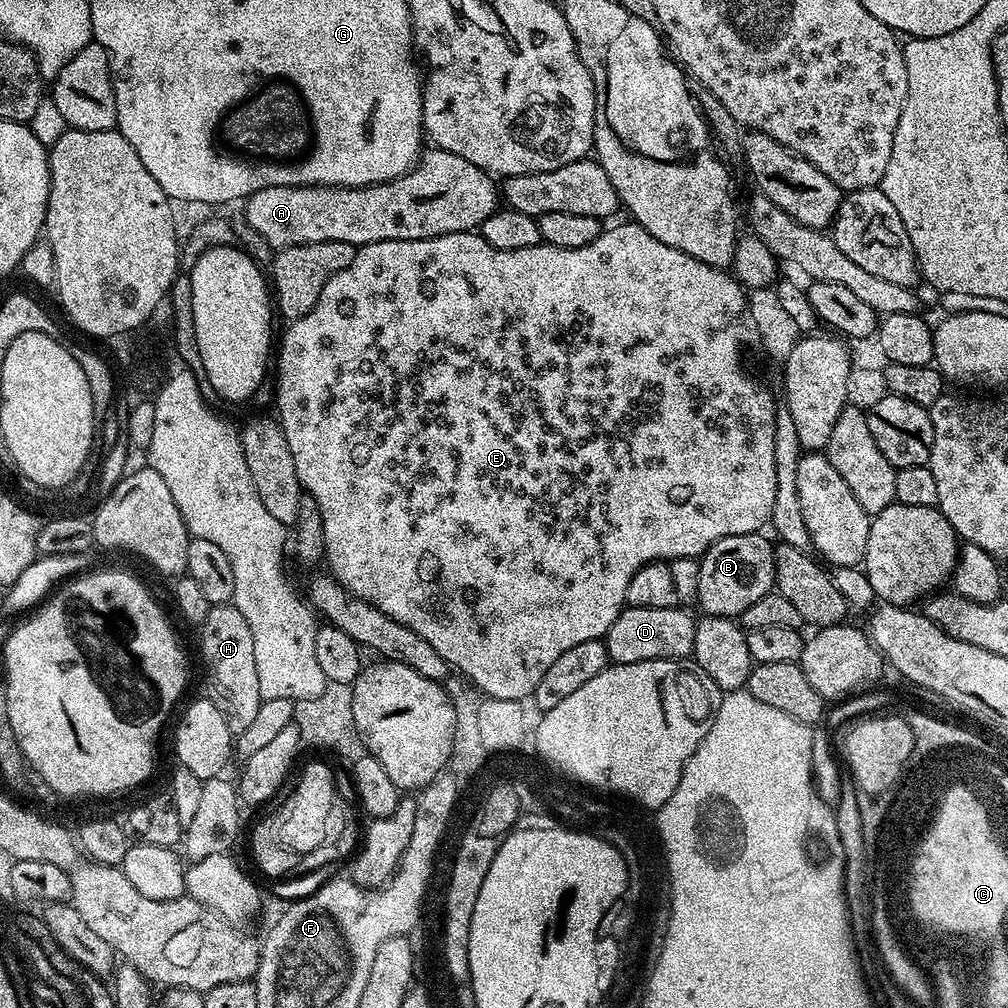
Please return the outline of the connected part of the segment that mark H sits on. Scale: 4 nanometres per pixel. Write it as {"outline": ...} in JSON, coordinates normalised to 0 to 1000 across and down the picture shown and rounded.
{"outline":[[[229,597],[211,601],[204,609],[202,618],[197,620],[196,627],[198,647],[206,662],[206,679],[210,682],[208,693],[212,700],[216,700],[216,704],[220,704],[224,720],[228,720],[231,728],[236,728],[249,719],[259,696],[256,661],[252,661],[252,629],[248,629],[244,613],[240,613],[234,600]]]}

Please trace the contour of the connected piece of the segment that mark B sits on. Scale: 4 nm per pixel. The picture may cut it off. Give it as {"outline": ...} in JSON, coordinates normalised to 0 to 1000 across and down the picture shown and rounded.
{"outline":[[[745,528],[744,530],[732,530],[721,532],[712,538],[705,540],[698,551],[693,553],[694,568],[692,569],[692,589],[689,598],[694,601],[694,607],[699,611],[721,611],[733,613],[745,601],[752,597],[760,588],[767,586],[770,578],[768,569],[768,540],[762,537],[758,530]]]}

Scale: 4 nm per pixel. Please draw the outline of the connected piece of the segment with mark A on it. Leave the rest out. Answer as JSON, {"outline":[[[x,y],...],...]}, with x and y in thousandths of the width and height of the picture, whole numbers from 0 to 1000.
{"outline":[[[432,145],[426,148],[401,175],[385,179],[382,183],[365,183],[361,187],[325,187],[322,183],[309,183],[299,187],[261,187],[241,199],[242,218],[270,248],[328,238],[347,240],[354,244],[384,238],[422,238],[475,227],[476,222],[482,220],[482,216],[486,216],[486,212],[490,212],[497,201],[498,194],[493,180],[474,165],[462,161],[462,157],[454,157],[454,153],[446,153],[440,147]]]}

